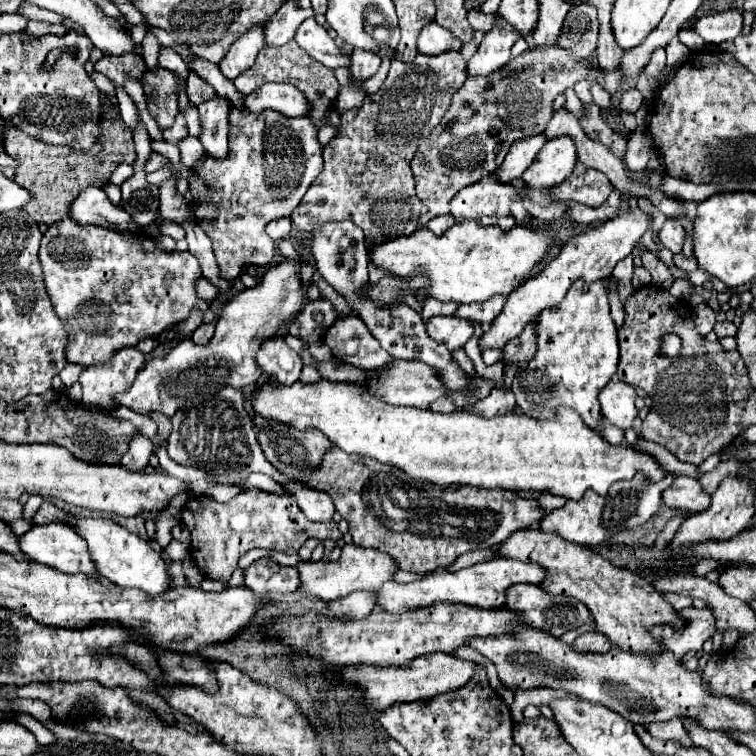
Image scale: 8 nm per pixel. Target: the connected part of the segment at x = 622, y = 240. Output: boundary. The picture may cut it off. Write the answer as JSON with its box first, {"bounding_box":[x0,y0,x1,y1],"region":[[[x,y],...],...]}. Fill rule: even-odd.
{"bounding_box":[478,208,650,352],"region":[[[636,208],[636,210],[624,210],[618,216],[614,216],[612,220],[608,220],[596,228],[588,228],[582,234],[570,238],[564,244],[564,248],[560,250],[558,258],[554,258],[538,276],[528,278],[518,290],[514,290],[514,294],[508,296],[502,312],[492,320],[490,330],[478,338],[480,352],[484,352],[488,348],[502,350],[502,346],[506,346],[512,338],[516,338],[526,328],[526,324],[530,324],[540,312],[562,302],[568,288],[576,280],[584,280],[584,284],[592,284],[596,280],[608,278],[612,274],[614,266],[634,250],[634,246],[638,244],[638,240],[646,232],[646,228],[650,228],[650,214]]]}

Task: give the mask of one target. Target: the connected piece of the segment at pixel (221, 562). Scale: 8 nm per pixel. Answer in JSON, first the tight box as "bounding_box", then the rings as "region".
{"bounding_box":[182,490,342,582],"region":[[[246,490],[232,498],[226,504],[216,502],[210,496],[198,496],[184,504],[182,508],[182,522],[192,534],[190,542],[190,556],[202,574],[210,580],[228,582],[230,574],[238,566],[238,558],[248,552],[250,548],[270,548],[286,554],[298,554],[300,546],[308,538],[318,540],[340,540],[342,532],[338,530],[336,522],[320,524],[312,522],[304,516],[296,500],[290,496],[276,496],[262,490]]]}

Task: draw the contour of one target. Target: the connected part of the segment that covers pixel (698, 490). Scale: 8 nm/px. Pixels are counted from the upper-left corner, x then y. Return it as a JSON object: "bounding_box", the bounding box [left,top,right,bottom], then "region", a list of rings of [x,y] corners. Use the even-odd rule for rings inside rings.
{"bounding_box":[662,476,710,514],"region":[[[678,476],[674,484],[662,492],[662,500],[670,508],[684,510],[688,514],[696,514],[710,506],[710,494],[706,494],[698,480],[690,476]]]}

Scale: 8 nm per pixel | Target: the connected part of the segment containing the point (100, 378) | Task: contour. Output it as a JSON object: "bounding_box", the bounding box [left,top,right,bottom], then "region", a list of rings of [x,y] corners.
{"bounding_box":[80,348,146,416],"region":[[[124,348],[112,354],[104,364],[88,366],[80,374],[80,384],[84,390],[82,406],[100,406],[100,414],[112,416],[116,410],[116,394],[130,390],[138,370],[146,362],[146,356],[136,348]]]}

